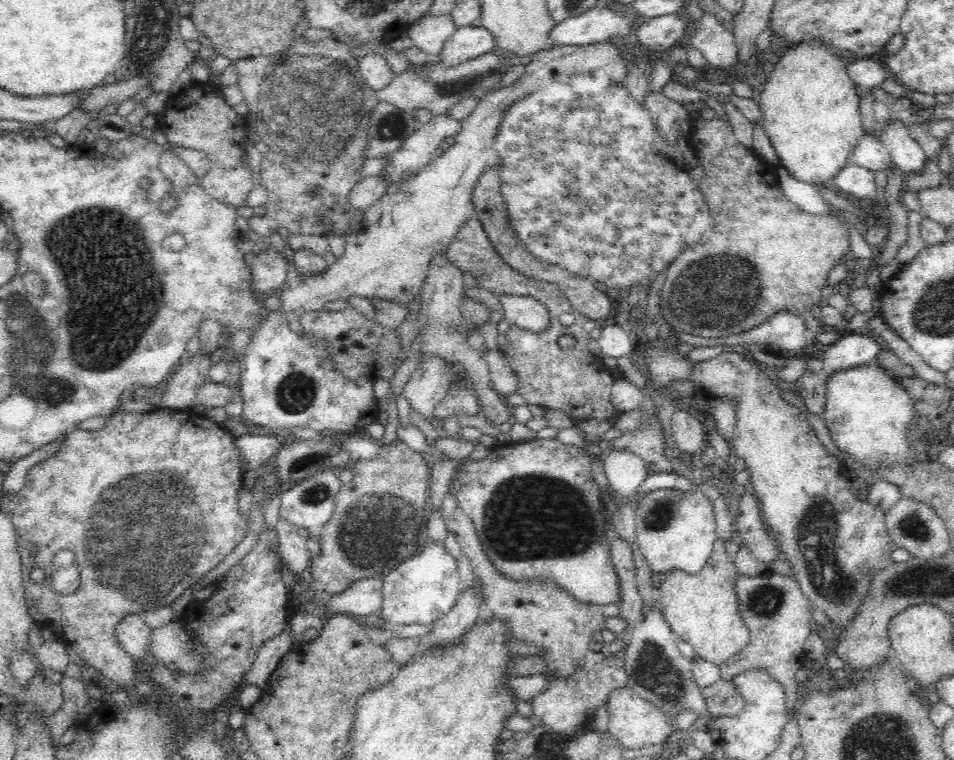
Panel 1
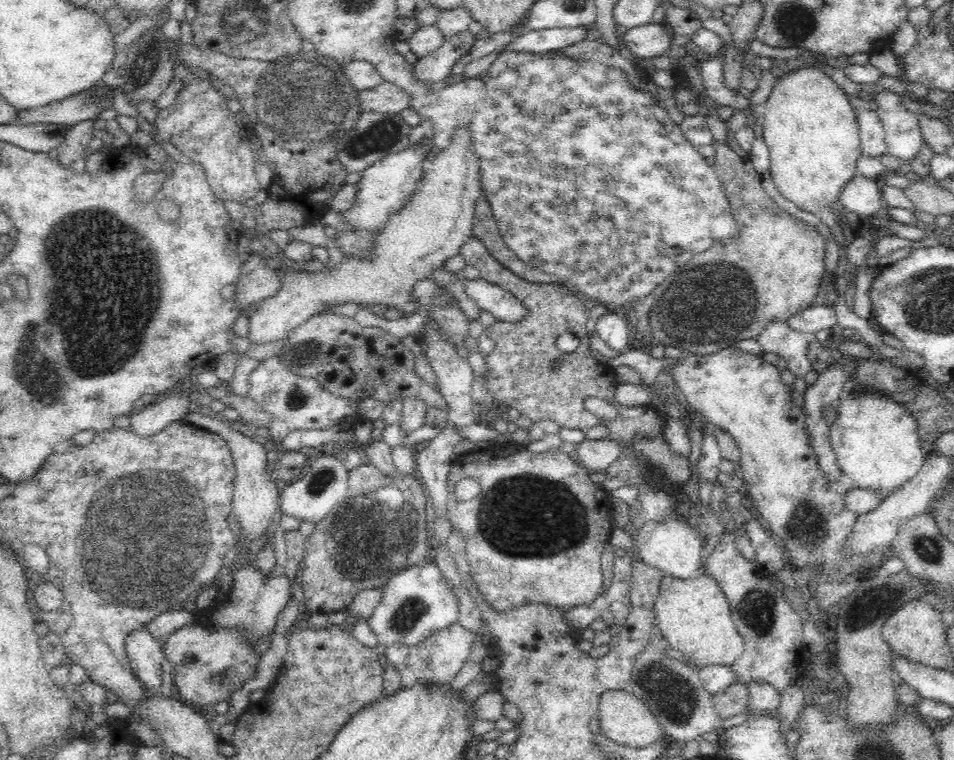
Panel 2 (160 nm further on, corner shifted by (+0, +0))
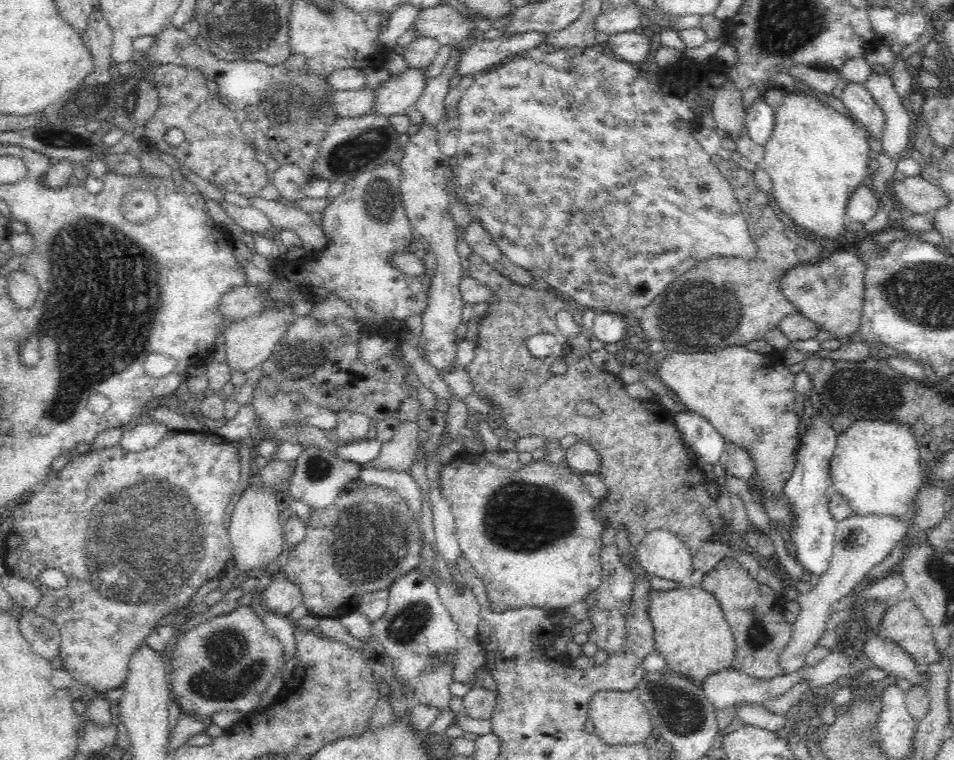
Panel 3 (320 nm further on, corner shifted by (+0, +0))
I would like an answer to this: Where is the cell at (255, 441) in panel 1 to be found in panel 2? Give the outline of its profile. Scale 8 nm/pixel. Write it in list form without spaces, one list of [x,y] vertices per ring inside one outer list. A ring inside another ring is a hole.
[[[207,411],[192,412],[191,414],[188,412],[182,422],[186,422],[198,429],[202,428],[204,431],[210,431],[210,433],[222,437],[227,442],[234,456],[234,465],[237,472],[230,517],[232,521],[240,525],[242,534],[246,539],[254,541],[264,538],[268,533],[267,529],[276,517],[276,510],[279,508],[279,491],[282,486],[274,475],[266,471],[268,440],[259,435],[243,434],[236,428],[236,425],[219,418],[212,418]]]

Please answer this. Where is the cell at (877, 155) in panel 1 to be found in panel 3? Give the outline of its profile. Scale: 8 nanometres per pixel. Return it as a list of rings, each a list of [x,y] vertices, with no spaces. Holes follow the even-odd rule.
[[[847,81],[841,93],[841,99],[850,114],[865,126],[865,130],[871,136],[882,138],[885,116],[864,83]]]

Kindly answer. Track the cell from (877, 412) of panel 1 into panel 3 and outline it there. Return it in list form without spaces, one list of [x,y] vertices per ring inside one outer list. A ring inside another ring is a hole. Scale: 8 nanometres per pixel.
[[[856,420],[850,430],[838,435],[834,457],[830,460],[832,494],[848,503],[848,516],[880,515],[901,522],[914,522],[920,488],[924,484],[918,443],[904,424]]]

